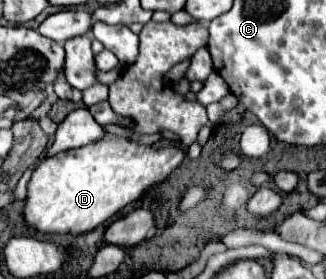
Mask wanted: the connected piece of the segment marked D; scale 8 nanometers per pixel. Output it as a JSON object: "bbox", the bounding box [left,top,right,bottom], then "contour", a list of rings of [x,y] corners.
{"bbox":[22,133,184,233],"contour":[[[112,133],[94,145],[62,151],[32,171],[22,209],[24,223],[40,233],[88,233],[136,201],[152,185],[164,181],[182,159],[184,153],[180,149],[136,145]]]}

